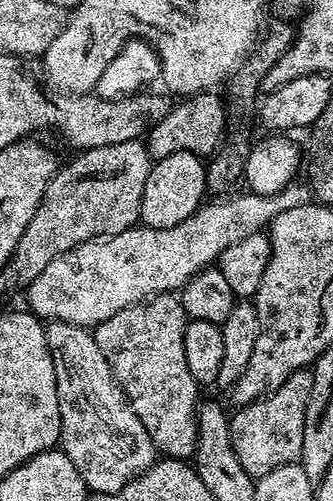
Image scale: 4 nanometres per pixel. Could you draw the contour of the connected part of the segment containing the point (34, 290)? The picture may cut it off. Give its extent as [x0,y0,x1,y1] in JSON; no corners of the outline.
[26,182,310,326]

